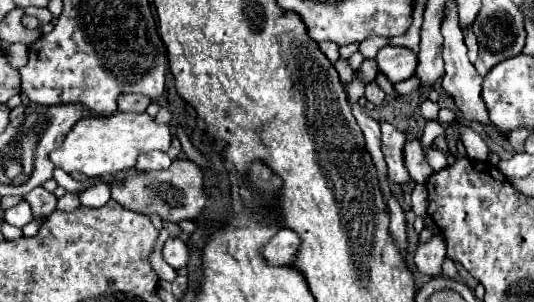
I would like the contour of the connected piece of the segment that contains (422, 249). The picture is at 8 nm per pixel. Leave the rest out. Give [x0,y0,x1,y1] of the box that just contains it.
[414,235,446,277]

